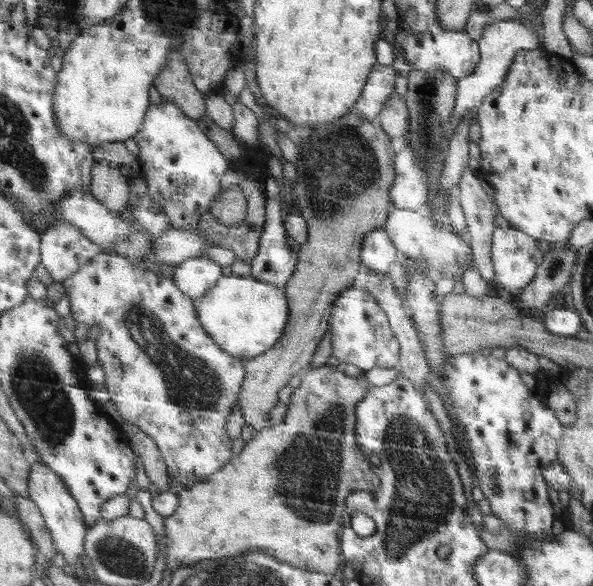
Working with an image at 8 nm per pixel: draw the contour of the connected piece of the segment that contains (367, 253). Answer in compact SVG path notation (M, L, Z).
M385 227L364 235L363 249L360 250L360 263L380 275L387 275L389 267L400 258L399 249L392 242Z

